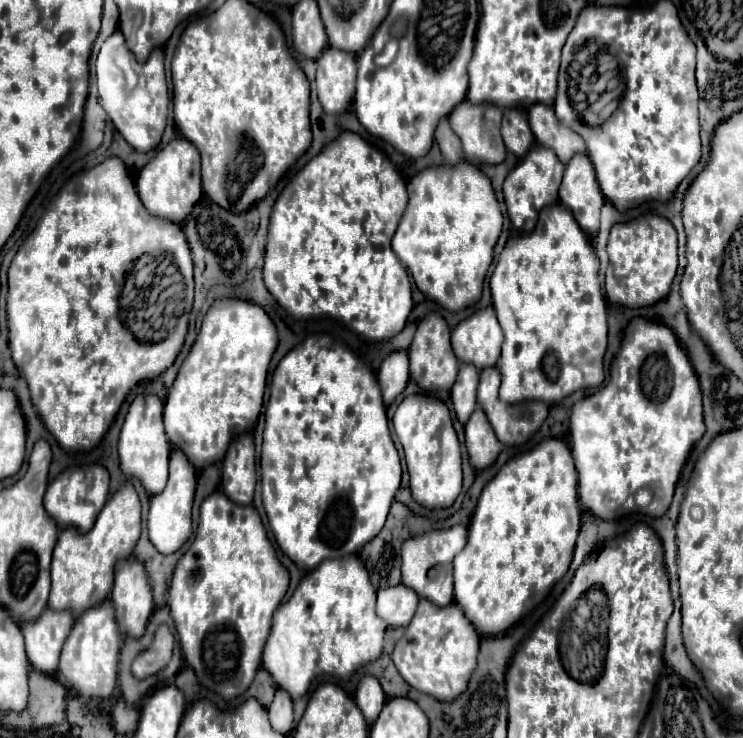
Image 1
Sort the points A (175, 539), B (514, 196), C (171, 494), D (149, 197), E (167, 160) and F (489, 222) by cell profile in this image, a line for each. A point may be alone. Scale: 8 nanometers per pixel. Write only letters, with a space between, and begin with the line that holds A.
A C
B
D E
F

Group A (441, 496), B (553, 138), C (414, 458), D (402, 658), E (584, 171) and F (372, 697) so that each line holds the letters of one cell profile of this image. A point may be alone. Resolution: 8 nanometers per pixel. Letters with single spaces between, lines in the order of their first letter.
A C
B
D
E
F

